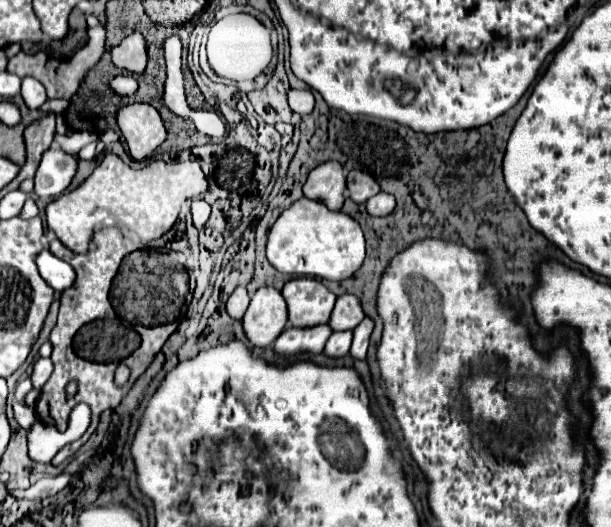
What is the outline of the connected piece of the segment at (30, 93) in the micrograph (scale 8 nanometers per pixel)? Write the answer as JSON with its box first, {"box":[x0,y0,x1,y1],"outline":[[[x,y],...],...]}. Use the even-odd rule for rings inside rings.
{"box":[20,76,47,110],"outline":[[[26,76],[26,78],[22,80],[22,90],[20,90],[20,94],[22,94],[24,102],[28,104],[28,108],[33,110],[38,110],[47,101],[44,86],[42,86],[38,80],[30,78],[30,76]]]}

